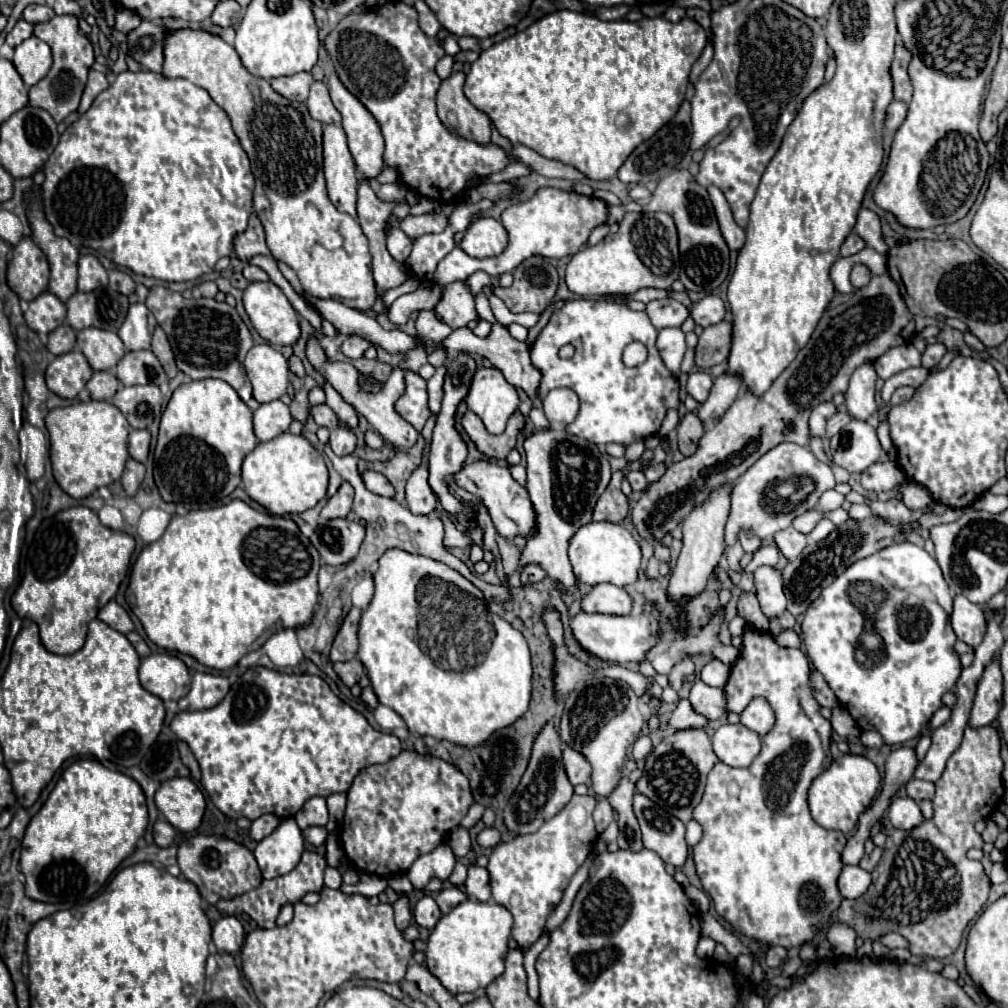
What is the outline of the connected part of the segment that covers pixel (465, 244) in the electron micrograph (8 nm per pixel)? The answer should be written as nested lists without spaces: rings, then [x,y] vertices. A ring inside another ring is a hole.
[[[480,216],[474,218],[466,228],[460,248],[474,258],[492,258],[500,254],[506,244],[508,244],[508,234],[504,226],[490,216]]]

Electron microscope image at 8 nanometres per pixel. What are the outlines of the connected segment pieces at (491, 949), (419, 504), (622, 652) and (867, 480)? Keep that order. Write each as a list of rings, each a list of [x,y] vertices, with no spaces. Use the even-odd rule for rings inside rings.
[[[466,900],[444,914],[426,942],[426,966],[450,994],[482,992],[492,980],[504,972],[508,940],[512,930],[512,914],[494,902]]]
[[[430,418],[427,420],[423,430],[421,431],[425,443],[422,453],[422,464],[412,472],[412,476],[410,476],[408,482],[406,482],[406,500],[408,500],[408,508],[410,508],[410,512],[414,512],[414,514],[430,514],[430,512],[434,512],[434,510],[436,510],[436,502],[438,502],[436,494],[434,494],[432,488],[428,486],[428,460],[436,418],[434,418],[434,424],[432,424],[432,426],[428,426],[428,422],[430,422]]]
[[[646,606],[646,612],[638,616],[632,616],[632,614],[630,616],[606,616],[606,614],[580,612],[570,620],[570,628],[580,648],[604,662],[612,662],[612,664],[640,662],[644,658],[644,652],[656,644],[658,612],[650,606]]]
[[[878,460],[868,470],[862,472],[862,488],[864,490],[874,490],[874,492],[890,492],[904,478],[906,476],[896,462]]]

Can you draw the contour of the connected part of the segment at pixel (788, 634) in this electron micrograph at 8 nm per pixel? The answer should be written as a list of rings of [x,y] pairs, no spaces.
[[[784,630],[782,634],[773,635],[770,631],[768,632],[776,642],[780,642],[780,646],[790,646],[790,648],[800,648],[800,636],[794,632],[794,630]]]

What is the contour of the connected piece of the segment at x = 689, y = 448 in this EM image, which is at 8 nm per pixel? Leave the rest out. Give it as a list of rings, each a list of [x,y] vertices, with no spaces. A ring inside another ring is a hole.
[[[688,412],[680,424],[678,424],[678,448],[684,456],[688,454],[694,454],[696,452],[696,446],[698,446],[698,440],[700,436],[704,434],[704,426],[702,422],[696,418],[696,414]]]

